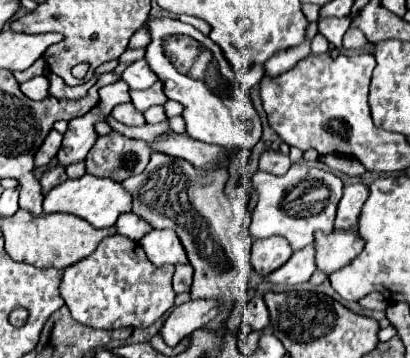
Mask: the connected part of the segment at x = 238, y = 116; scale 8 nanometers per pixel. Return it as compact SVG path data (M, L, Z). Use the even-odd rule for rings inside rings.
M149 18L147 20L147 30L151 32L151 44L145 48L145 60L147 64L151 66L151 70L157 74L157 78L163 82L165 86L165 96L169 100L177 100L185 106L183 110L183 118L185 118L185 124L187 124L187 134L195 140L201 140L201 142L209 142L209 144L219 144L223 148L227 148L229 154L239 154L241 158L247 158L251 148L259 142L261 138L261 120L259 120L259 114L255 112L253 108L253 102L251 98L247 98L249 94L245 92L245 96L241 94L243 90L237 88L235 84L235 78L233 78L233 70L229 66L229 62L225 60L225 56L221 54L221 50L215 46L215 42L209 40L209 36L201 34L197 28L189 26L189 24L183 24L175 18ZM171 34L187 34L191 38L195 38L197 42L201 42L205 48L209 48L217 62L219 62L219 72L221 76L233 84L233 88L229 88L227 92L213 92L205 82L201 80L195 80L195 78L189 78L185 74L181 74L171 62L169 58L163 54L163 48L161 48L161 38L165 36L171 36Z

